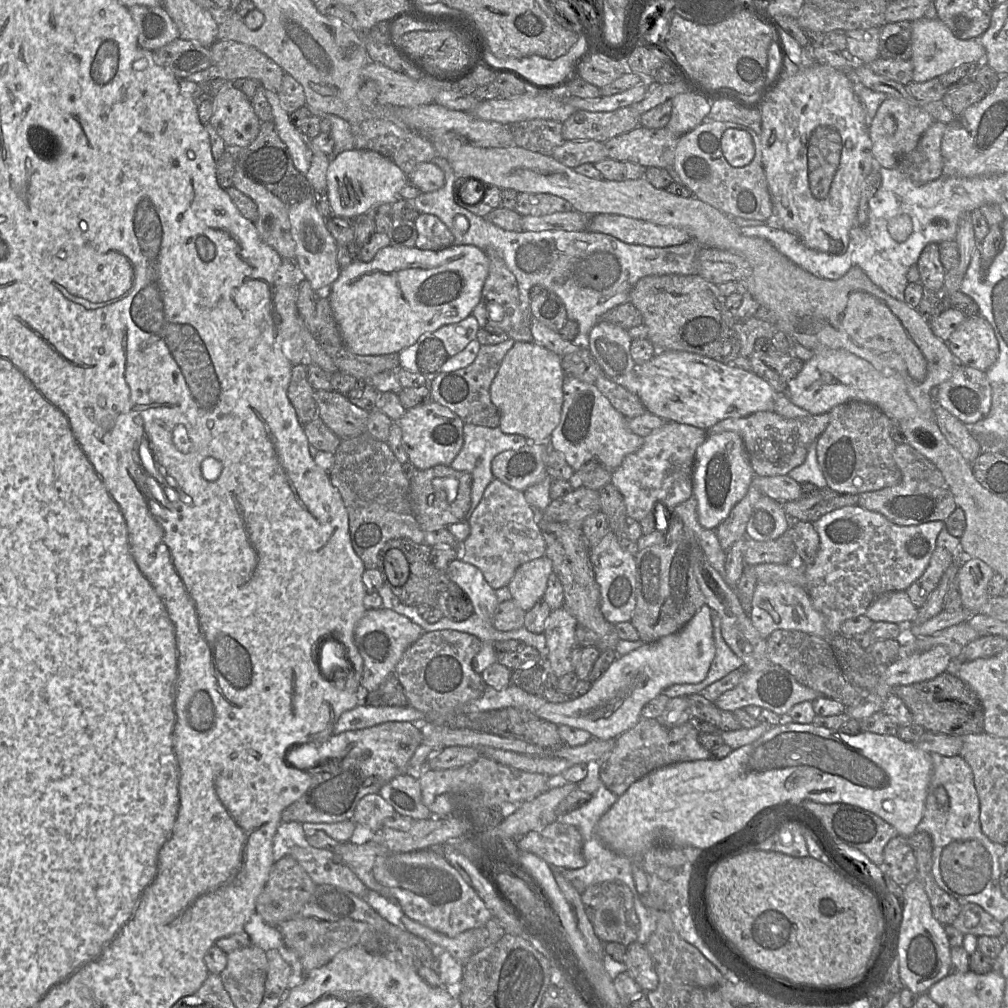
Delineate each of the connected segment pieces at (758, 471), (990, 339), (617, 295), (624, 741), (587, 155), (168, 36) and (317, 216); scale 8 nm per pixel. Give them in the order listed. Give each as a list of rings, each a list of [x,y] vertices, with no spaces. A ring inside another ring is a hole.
[[[760,411],[740,418],[727,418],[708,428],[706,436],[726,431],[737,433],[748,454],[756,476],[787,475],[805,461],[808,447],[824,432],[830,417],[828,413],[802,418],[785,418],[775,411]]]
[[[981,315],[966,317],[947,341],[961,365],[987,371],[999,356],[999,344],[990,323]]]
[[[435,157],[432,161],[432,163],[439,166],[445,175],[445,182],[444,185],[432,192],[422,192],[419,196],[417,196],[414,199],[408,199],[413,201],[413,205],[415,209],[420,214],[432,214],[437,216],[451,231],[451,233],[454,236],[454,244],[458,245],[474,245],[484,252],[486,252],[486,249],[493,248],[499,256],[501,256],[508,267],[508,269],[514,274],[517,285],[518,285],[518,291],[519,291],[519,302],[520,302],[520,310],[523,315],[523,324],[520,326],[520,329],[511,328],[510,331],[508,331],[508,336],[512,338],[513,340],[517,341],[524,341],[524,342],[532,342],[533,336],[530,330],[530,323],[531,322],[531,313],[529,308],[530,303],[530,289],[533,286],[541,286],[544,289],[547,289],[553,293],[555,293],[563,302],[566,312],[567,312],[567,318],[568,320],[573,320],[578,323],[579,330],[578,330],[578,340],[580,342],[585,342],[586,347],[588,347],[588,334],[590,330],[593,328],[593,326],[600,320],[601,316],[609,311],[610,309],[614,308],[615,306],[618,306],[622,303],[625,303],[628,301],[629,293],[632,289],[632,287],[637,283],[638,280],[640,280],[643,277],[646,276],[661,276],[661,275],[670,275],[670,274],[678,274],[678,275],[698,275],[696,270],[696,257],[702,246],[694,241],[689,240],[687,242],[684,242],[680,245],[674,245],[674,246],[667,246],[667,247],[649,247],[644,245],[635,245],[635,244],[627,244],[625,242],[620,241],[619,239],[608,235],[603,234],[599,232],[589,232],[589,231],[564,231],[564,230],[544,230],[544,231],[521,231],[521,232],[515,232],[515,231],[507,231],[503,230],[502,228],[494,225],[490,221],[488,221],[485,217],[477,216],[473,214],[472,212],[468,211],[467,209],[461,207],[456,203],[454,200],[454,182],[457,178],[456,173],[453,171],[449,163],[441,158],[441,157]]]
[[[642,718],[628,731],[615,739],[615,746],[607,758],[600,762],[600,780],[612,793],[622,796],[637,780],[660,767],[678,762],[704,760],[711,757],[698,739],[699,731],[686,722],[675,727],[665,727],[658,719]]]
[[[564,140],[551,156],[561,164],[576,168],[585,163],[595,164],[607,158],[604,143],[595,140]]]
[[[133,5],[127,8],[137,27],[138,44],[154,51],[179,37],[179,31],[164,7]]]
[[[312,197],[288,206],[291,234],[296,243],[295,261],[315,291],[326,291],[339,277],[338,244],[326,226],[326,219],[313,203]]]

